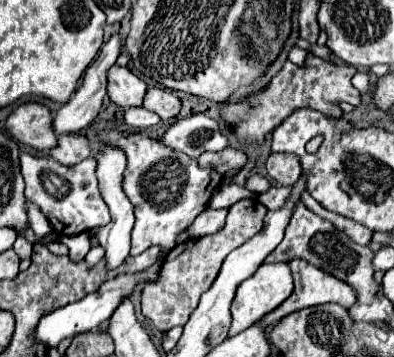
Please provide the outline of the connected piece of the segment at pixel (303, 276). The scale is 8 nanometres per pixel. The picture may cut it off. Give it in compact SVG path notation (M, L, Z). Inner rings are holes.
M294 258L290 260L288 266L294 274L294 292L274 312L270 312L264 320L260 320L262 326L274 326L284 316L316 304L336 302L344 308L350 308L356 302L356 290L350 284L318 270L306 260Z

